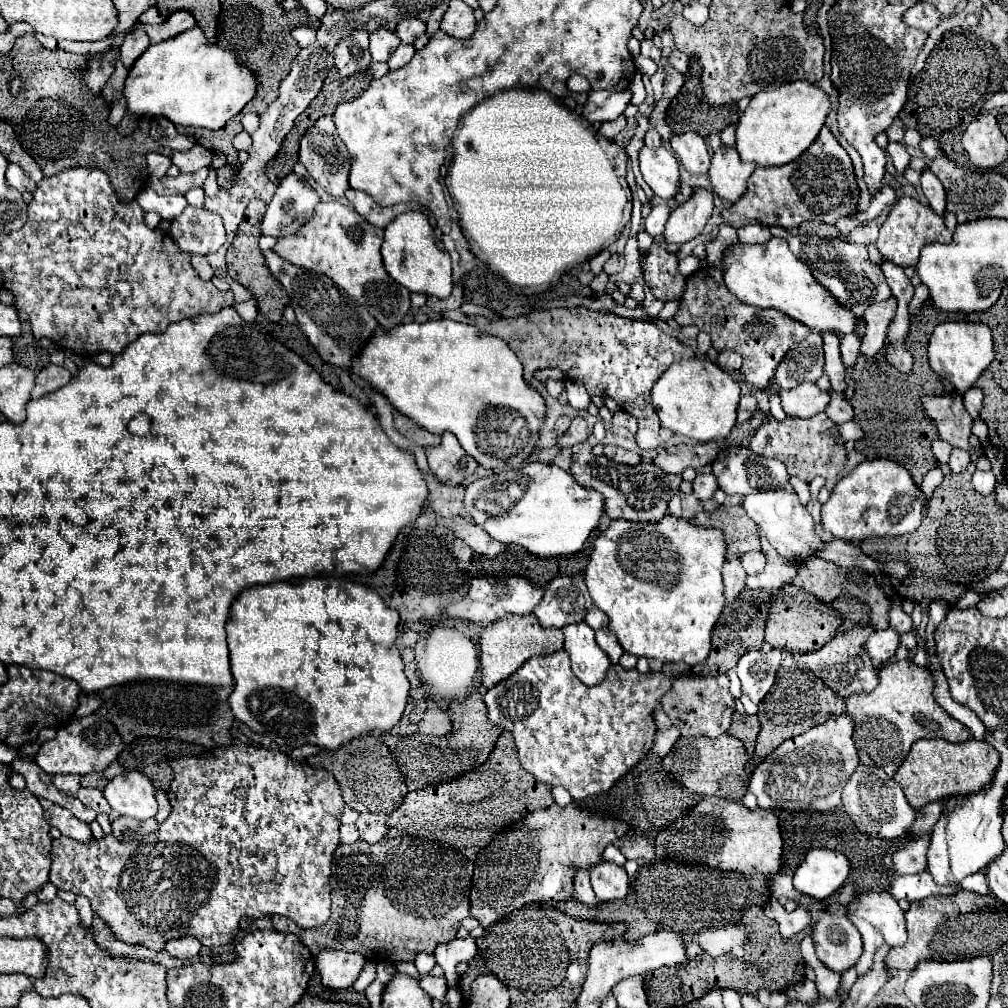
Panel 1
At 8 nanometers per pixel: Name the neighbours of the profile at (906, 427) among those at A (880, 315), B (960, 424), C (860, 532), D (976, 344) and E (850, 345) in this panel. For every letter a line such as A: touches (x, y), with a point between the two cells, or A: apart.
A: touches (872, 355)
B: touches (925, 410)
C: touches (901, 465)
D: touches (930, 365)
E: touches (854, 361)

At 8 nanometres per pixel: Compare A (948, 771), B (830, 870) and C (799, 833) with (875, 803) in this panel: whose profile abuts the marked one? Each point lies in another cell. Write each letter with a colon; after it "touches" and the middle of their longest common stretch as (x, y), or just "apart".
A: touches (904, 793)
B: apart
C: touches (864, 831)

